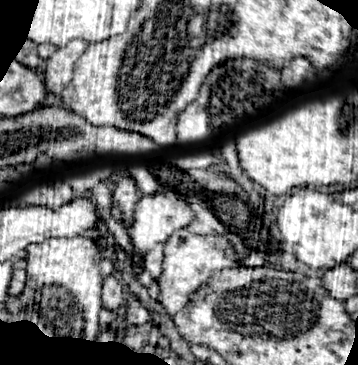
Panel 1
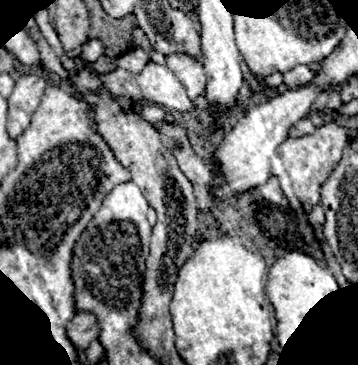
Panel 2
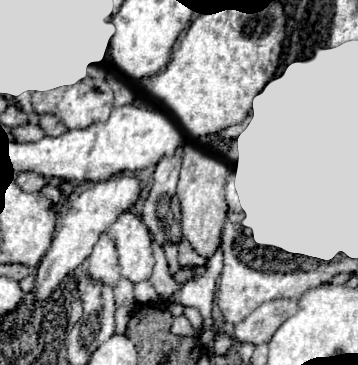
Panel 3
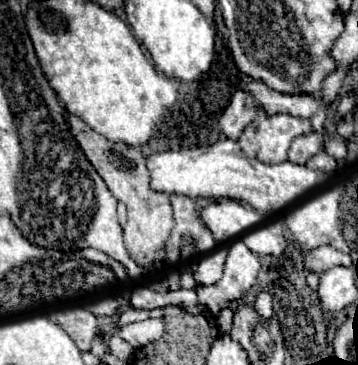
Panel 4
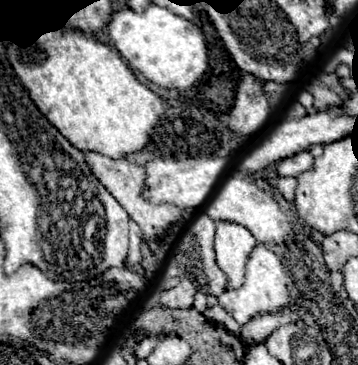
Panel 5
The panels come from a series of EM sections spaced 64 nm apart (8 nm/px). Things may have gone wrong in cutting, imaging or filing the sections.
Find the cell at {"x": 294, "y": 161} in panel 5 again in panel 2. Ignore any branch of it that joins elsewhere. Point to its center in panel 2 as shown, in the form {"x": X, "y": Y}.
{"x": 301, "y": 75}

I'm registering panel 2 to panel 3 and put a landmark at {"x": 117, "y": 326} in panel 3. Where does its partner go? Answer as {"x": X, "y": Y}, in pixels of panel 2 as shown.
{"x": 132, "y": 20}

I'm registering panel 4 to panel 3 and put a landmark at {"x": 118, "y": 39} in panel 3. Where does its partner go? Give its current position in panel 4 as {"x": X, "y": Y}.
{"x": 205, "y": 44}

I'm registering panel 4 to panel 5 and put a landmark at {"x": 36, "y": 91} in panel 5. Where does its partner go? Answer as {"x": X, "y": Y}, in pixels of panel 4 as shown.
{"x": 42, "y": 52}

